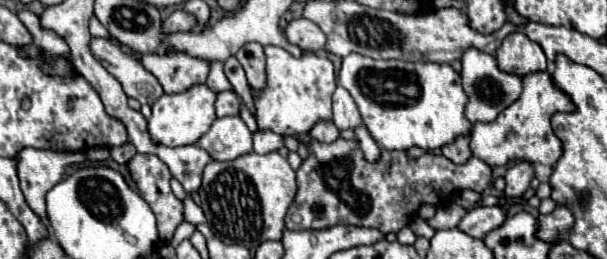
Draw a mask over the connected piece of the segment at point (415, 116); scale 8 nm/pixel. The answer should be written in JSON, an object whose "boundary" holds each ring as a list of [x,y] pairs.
{"boundary":[[[350,53],[342,59],[338,83],[352,95],[364,125],[380,149],[408,151],[410,147],[420,147],[424,151],[434,151],[472,133],[472,123],[464,117],[468,99],[460,75],[446,63],[378,61]]]}

